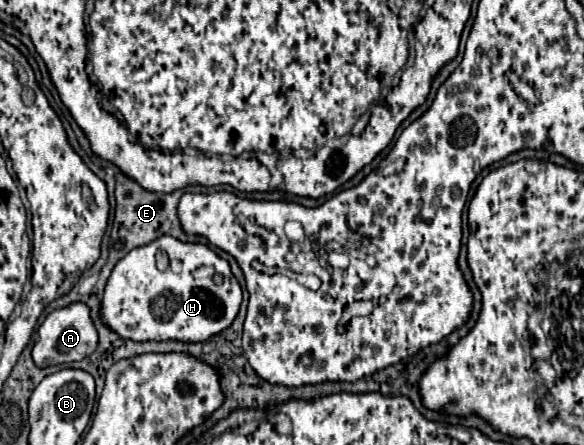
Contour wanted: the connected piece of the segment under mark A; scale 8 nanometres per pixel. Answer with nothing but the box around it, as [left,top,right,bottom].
[32,301,98,367]

